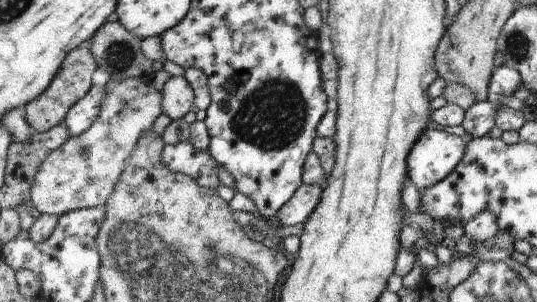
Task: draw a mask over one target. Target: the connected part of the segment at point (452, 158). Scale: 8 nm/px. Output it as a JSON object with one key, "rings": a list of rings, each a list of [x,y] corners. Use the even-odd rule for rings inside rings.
{"rings":[[[428,128],[408,157],[408,177],[419,192],[440,183],[463,161],[468,144],[460,136]]]}

